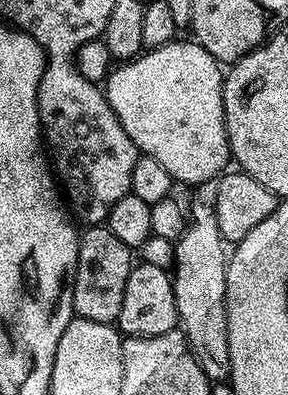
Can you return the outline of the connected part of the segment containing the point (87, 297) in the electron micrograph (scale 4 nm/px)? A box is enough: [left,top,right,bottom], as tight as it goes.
[73,225,135,324]

